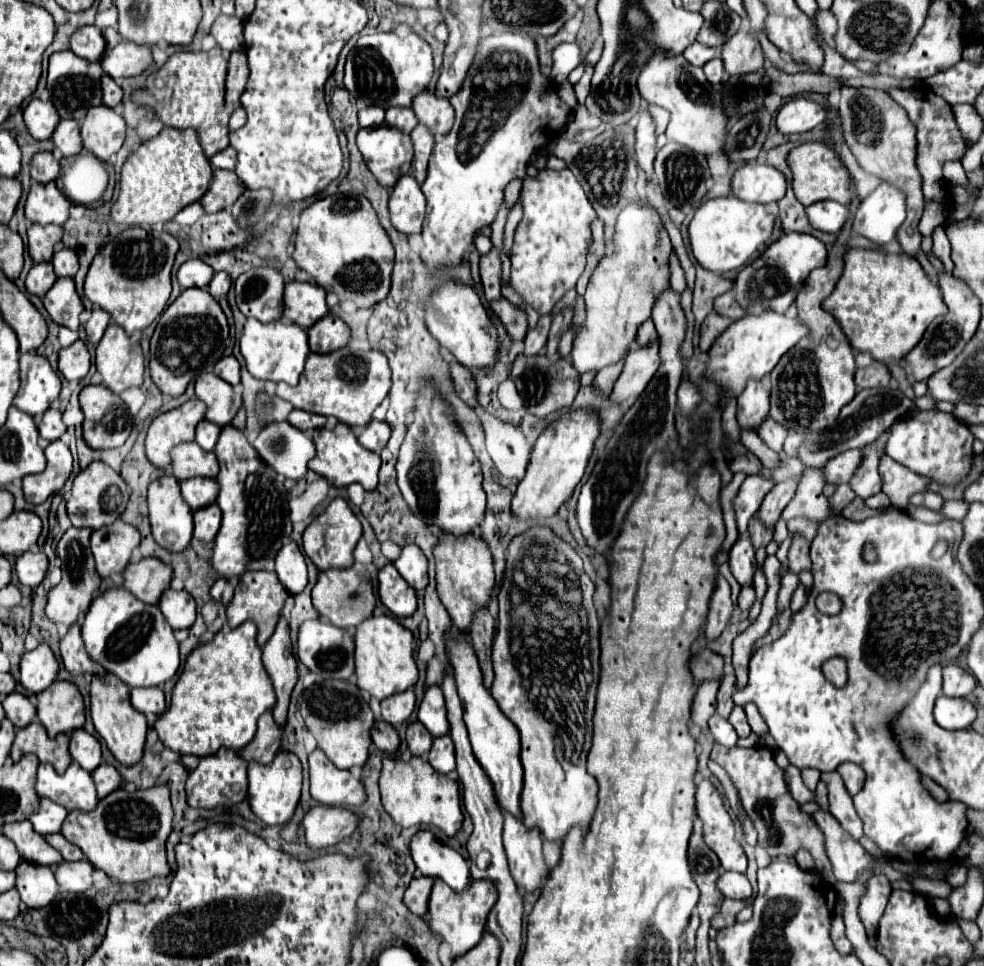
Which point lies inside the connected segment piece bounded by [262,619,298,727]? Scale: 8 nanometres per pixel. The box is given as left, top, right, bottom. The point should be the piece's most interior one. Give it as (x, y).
(278, 659)

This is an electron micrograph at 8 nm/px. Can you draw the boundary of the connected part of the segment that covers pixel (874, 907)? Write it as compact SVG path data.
M874 875L868 883L866 895L860 899L860 919L868 931L868 935L874 935L878 929L878 921L884 913L884 907L888 903L888 897L892 893L892 883L886 875Z

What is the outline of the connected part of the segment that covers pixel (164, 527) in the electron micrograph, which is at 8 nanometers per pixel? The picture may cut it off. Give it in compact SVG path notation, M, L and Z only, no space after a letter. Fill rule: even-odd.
M162 475L148 487L148 517L156 543L172 553L182 553L192 541L192 509L180 497L178 479L174 475Z

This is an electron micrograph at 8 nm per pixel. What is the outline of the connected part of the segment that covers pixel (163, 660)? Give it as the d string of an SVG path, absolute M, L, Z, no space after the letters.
M124 587L96 597L82 621L82 639L90 659L128 687L162 687L178 671L178 641L156 605L138 601Z

